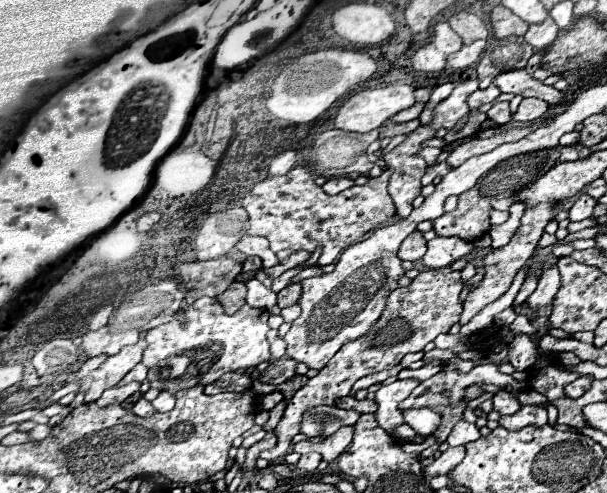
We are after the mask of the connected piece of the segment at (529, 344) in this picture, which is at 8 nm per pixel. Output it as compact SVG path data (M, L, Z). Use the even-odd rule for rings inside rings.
M513 333L513 341L509 343L507 359L515 367L515 371L529 369L529 365L533 365L533 361L537 361L537 353L539 353L539 347L533 339L529 339L529 335Z

